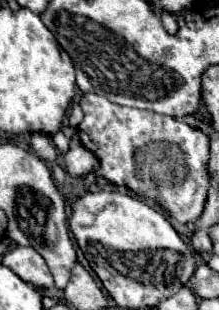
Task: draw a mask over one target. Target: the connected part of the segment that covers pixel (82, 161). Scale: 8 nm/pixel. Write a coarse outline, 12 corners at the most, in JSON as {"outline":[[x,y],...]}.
{"outline":[[71,147],[63,155],[69,175],[81,177],[95,165],[85,147]]}

